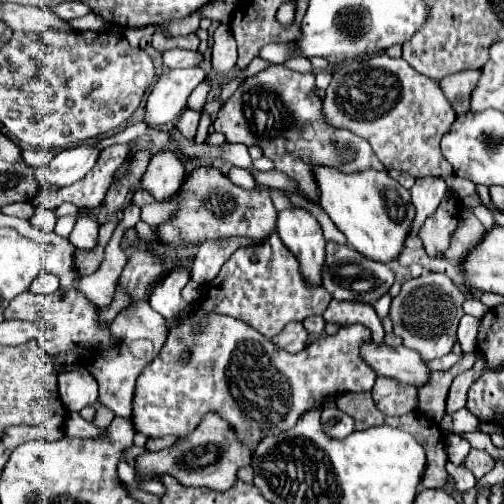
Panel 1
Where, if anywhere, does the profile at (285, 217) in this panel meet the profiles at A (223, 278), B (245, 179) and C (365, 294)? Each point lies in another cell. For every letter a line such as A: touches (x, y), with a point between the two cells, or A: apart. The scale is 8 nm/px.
A: touches (297, 262)
B: apart
C: touches (324, 263)

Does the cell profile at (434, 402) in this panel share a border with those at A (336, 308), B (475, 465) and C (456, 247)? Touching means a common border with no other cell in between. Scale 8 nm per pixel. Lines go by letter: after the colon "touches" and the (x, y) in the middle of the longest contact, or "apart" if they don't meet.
A: apart
B: apart
C: apart

